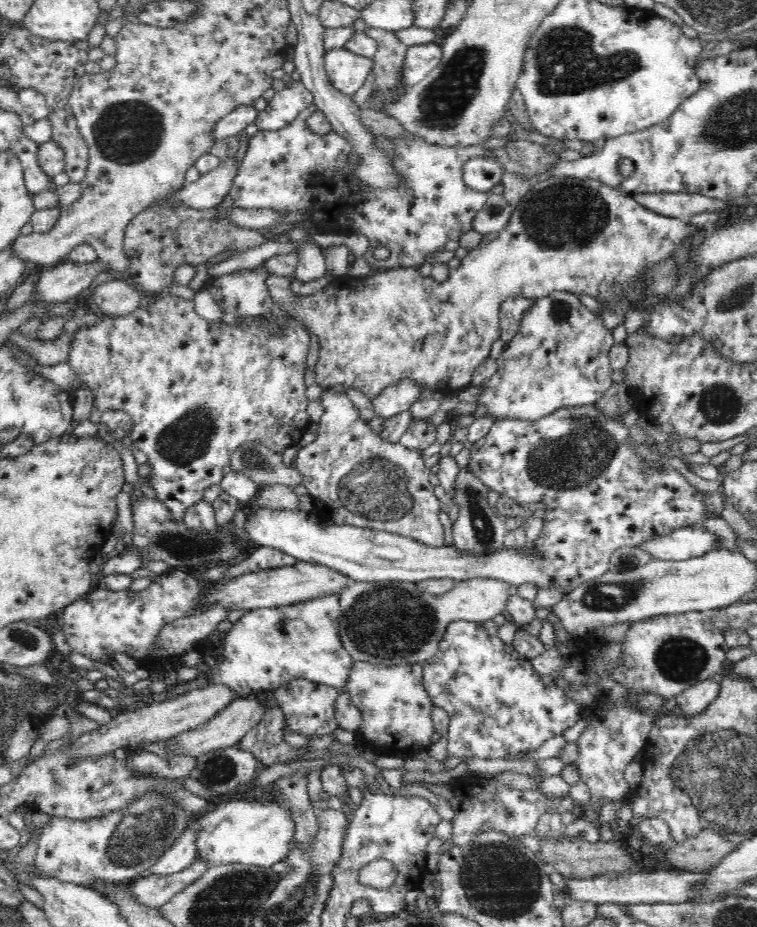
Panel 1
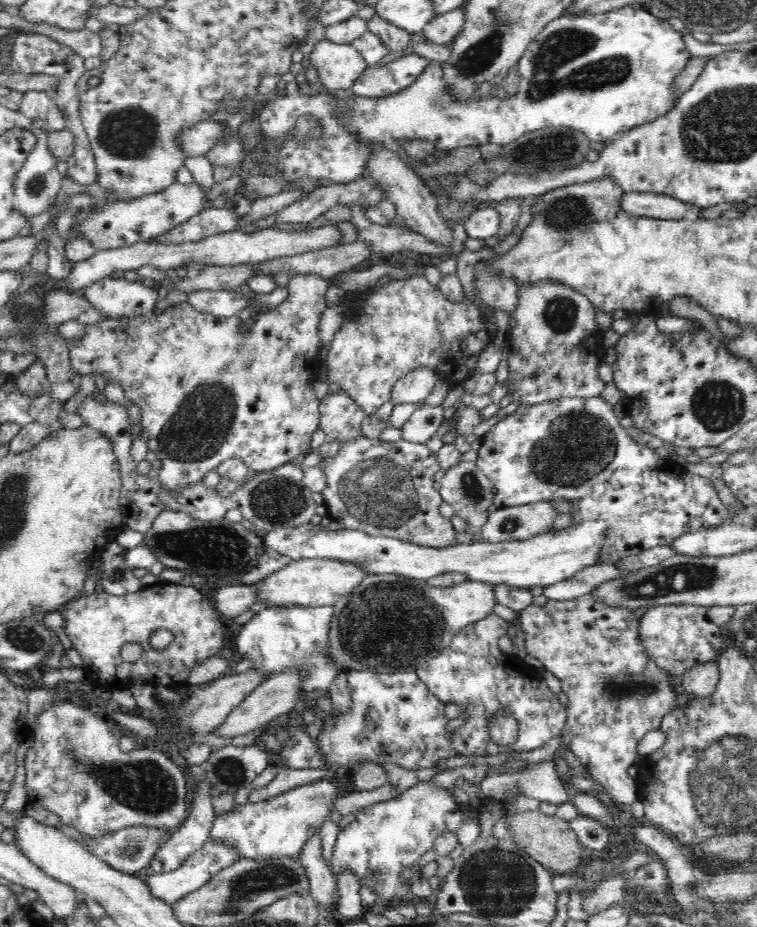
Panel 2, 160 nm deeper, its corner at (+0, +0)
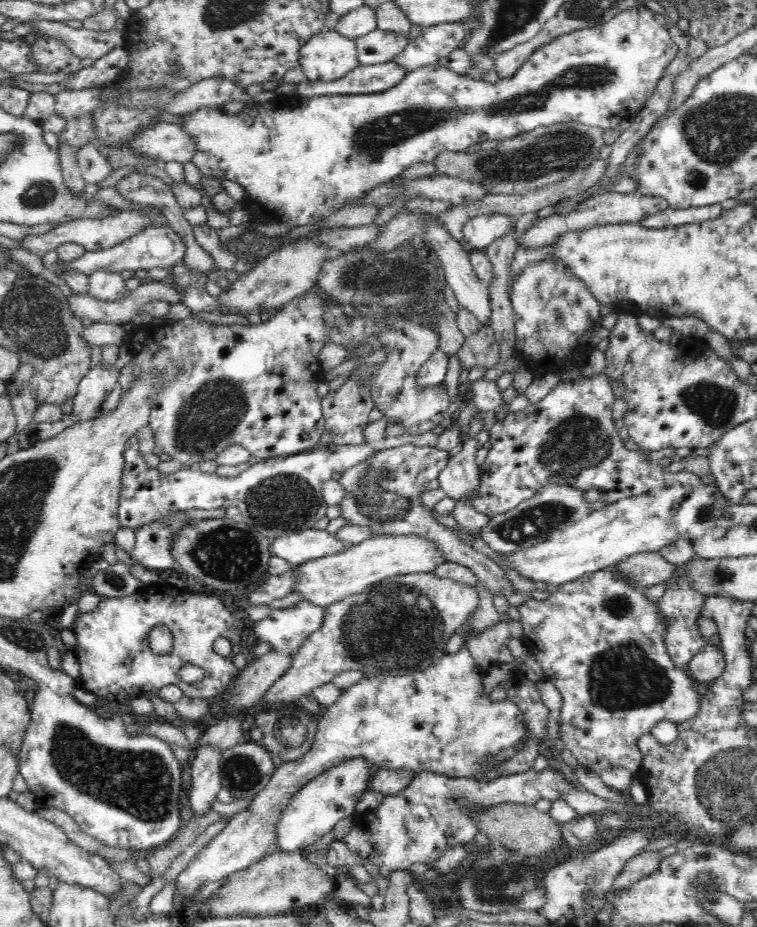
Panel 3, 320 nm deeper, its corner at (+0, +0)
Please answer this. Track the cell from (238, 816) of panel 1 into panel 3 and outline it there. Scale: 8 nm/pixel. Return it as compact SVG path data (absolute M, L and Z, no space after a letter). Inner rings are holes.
M346 758L336 766L330 766L326 772L307 782L290 798L282 810L277 824L277 844L281 852L294 852L314 844L320 836L328 834L334 826L350 816L356 816L356 804L368 791L369 780L376 768L367 758Z

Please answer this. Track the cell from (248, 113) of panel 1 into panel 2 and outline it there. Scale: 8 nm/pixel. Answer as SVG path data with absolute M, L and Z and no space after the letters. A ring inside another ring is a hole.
M201 121L188 126L174 138L186 158L205 155L220 138L224 125L222 122Z

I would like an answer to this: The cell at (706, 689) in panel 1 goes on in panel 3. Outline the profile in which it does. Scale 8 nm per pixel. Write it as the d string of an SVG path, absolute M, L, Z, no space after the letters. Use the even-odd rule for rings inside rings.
M715 640L708 641L698 654L690 659L686 669L694 682L710 684L718 679L725 669L725 656L722 647Z

